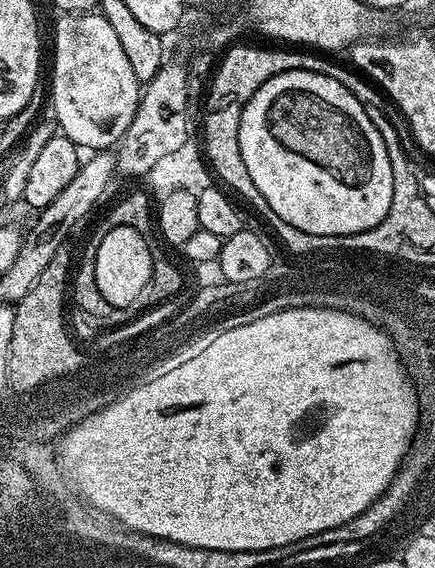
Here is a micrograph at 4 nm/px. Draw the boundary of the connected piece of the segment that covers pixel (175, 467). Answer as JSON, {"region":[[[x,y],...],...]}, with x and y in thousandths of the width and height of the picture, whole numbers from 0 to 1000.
{"region":[[[694,539],[683,544],[657,544],[639,548],[634,553],[609,555],[602,562],[586,563],[579,572],[538,576],[522,586],[499,586],[497,593],[478,600],[483,613],[476,620],[460,623],[451,636],[430,636],[423,650],[405,650],[405,658],[375,664],[359,678],[338,678],[322,692],[285,692],[274,702],[257,706],[230,725],[209,727],[200,732],[195,748],[184,748],[184,757],[163,762],[149,759],[136,771],[136,780],[147,789],[147,819],[159,822],[147,827],[145,838],[159,842],[175,852],[175,861],[186,877],[214,898],[239,901],[267,919],[274,919],[290,933],[324,938],[326,942],[349,944],[363,951],[398,952],[405,958],[432,960],[437,965],[499,967],[520,972],[602,972],[609,967],[648,965],[667,956],[685,956],[690,949],[703,944],[726,942],[731,937],[745,937],[752,931],[777,928],[782,923],[795,923],[814,914],[846,893],[862,886],[874,873],[897,857],[899,847],[908,843],[910,831],[917,829],[929,805],[940,798],[952,771],[959,768],[961,741],[956,741],[956,694],[947,673],[940,669],[940,658],[933,655],[931,637],[920,621],[903,607],[903,595],[894,592],[871,572],[855,572],[841,562],[800,551],[798,546],[733,544],[722,539]]]}

